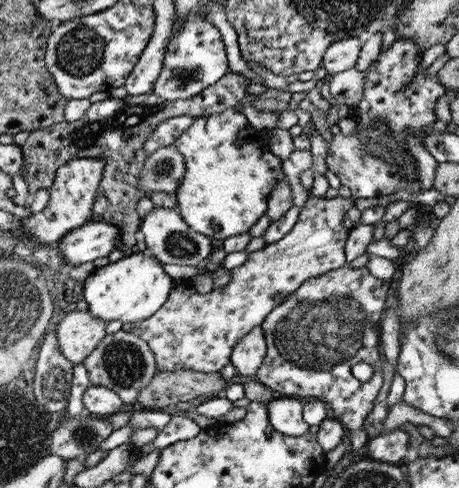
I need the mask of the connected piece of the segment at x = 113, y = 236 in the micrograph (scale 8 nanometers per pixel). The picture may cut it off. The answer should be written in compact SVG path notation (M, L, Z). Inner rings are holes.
M90 221L66 234L61 239L58 249L64 255L64 261L66 263L72 263L72 265L78 266L80 263L92 264L96 258L108 256L112 250L117 249L116 246L120 242L122 242L122 229L120 229L120 226L112 223Z

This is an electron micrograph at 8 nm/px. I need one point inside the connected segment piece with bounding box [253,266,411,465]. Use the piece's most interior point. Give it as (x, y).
(313, 339)

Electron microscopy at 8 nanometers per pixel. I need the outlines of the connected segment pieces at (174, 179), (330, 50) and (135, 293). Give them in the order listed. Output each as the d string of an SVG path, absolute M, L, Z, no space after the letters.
M166 146L150 153L144 161L138 190L144 194L152 192L176 192L184 178L185 158L175 146Z
M350 37L344 40L332 42L324 52L322 62L324 68L328 71L327 77L345 72L348 69L354 69L356 60L360 58L365 37Z
M134 252L117 262L110 262L103 267L96 267L94 272L84 280L83 299L88 305L88 312L94 318L106 322L121 320L122 323L138 322L156 314L162 304L168 300L174 281L153 258L144 252Z

